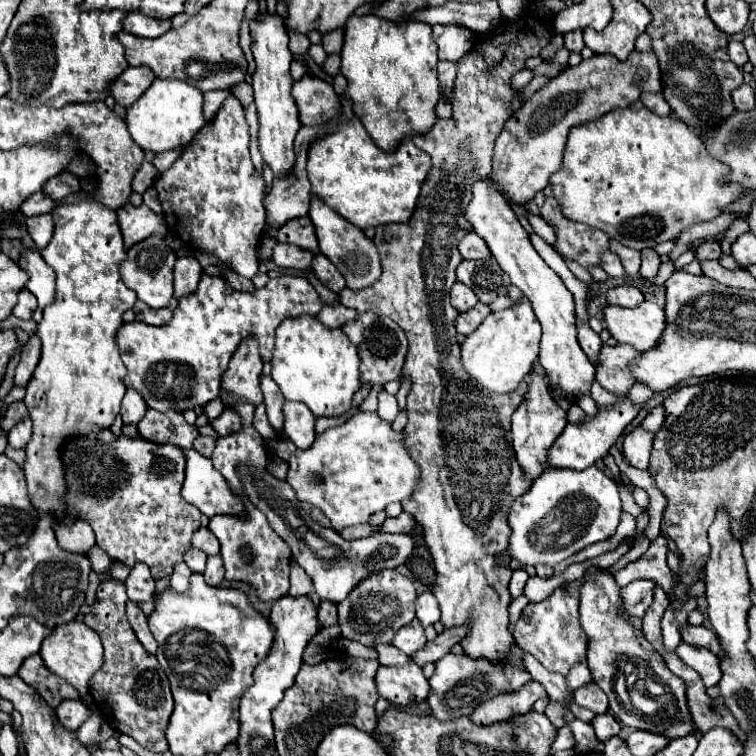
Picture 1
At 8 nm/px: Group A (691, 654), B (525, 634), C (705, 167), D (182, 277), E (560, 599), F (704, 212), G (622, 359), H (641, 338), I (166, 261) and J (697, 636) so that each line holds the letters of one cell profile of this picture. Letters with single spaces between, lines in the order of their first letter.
A
B E
C F
D
G
H
I
J

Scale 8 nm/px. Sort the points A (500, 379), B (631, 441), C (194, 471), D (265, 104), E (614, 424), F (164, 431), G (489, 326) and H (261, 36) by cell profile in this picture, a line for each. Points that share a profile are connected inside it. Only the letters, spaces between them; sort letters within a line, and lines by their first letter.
A G
B
C
D H
E
F

